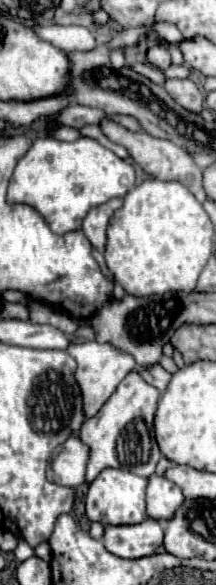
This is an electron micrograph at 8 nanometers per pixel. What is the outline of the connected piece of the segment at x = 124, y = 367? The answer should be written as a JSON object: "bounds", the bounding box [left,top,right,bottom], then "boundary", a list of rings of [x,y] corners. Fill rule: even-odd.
{"bounds":[66,341,136,417],"boundary":[[[86,341],[86,343],[80,343],[80,345],[70,345],[66,351],[78,363],[76,381],[82,389],[86,417],[94,417],[100,411],[100,407],[108,401],[108,397],[114,393],[118,383],[136,367],[136,361],[134,361],[134,357],[130,357],[130,353],[122,353],[122,349],[114,349],[110,343]]]}

